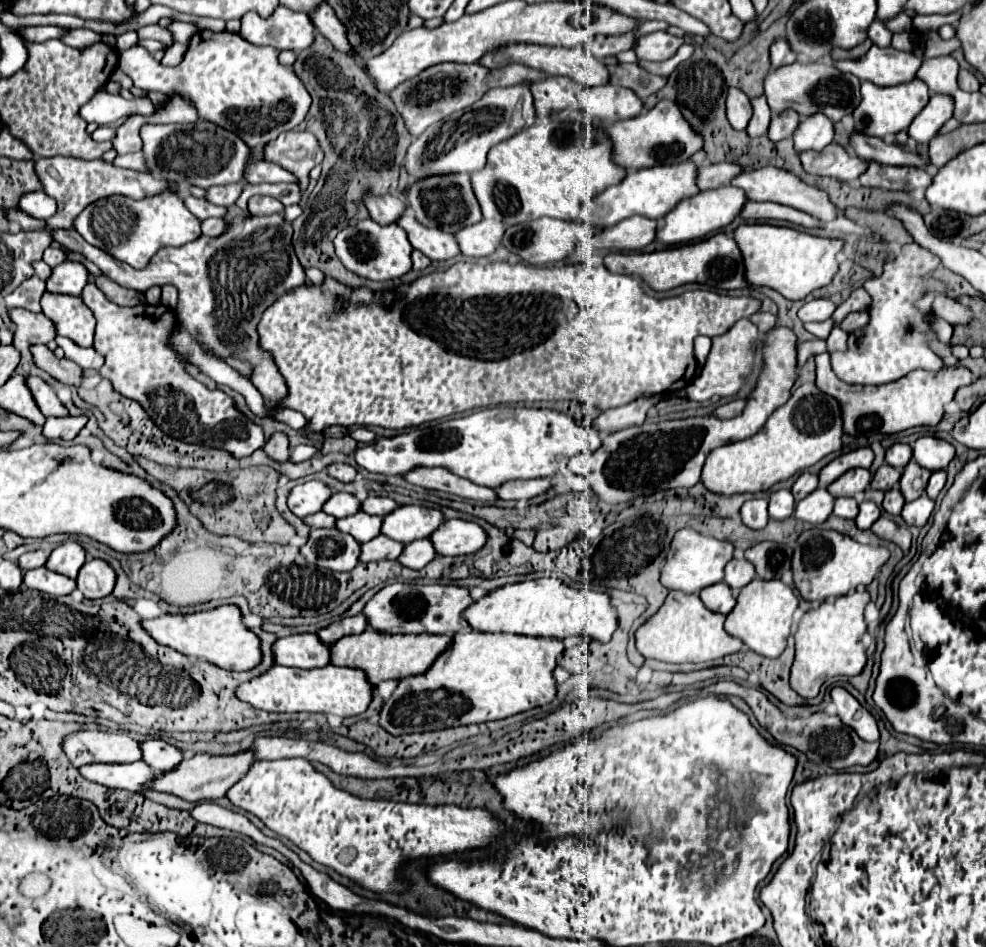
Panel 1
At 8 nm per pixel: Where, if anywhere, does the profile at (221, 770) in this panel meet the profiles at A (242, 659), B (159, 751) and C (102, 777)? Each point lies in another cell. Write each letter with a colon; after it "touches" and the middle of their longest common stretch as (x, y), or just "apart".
A: apart
B: touches (170, 767)
C: touches (147, 780)

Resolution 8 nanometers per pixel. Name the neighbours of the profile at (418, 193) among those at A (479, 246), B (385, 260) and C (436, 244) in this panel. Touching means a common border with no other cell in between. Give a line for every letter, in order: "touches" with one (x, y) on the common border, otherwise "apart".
A: touches (468, 225)
B: apart
C: touches (428, 227)

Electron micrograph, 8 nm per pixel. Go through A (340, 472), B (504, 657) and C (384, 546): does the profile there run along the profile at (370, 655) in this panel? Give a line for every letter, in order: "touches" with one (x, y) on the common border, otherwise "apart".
A: apart
B: touches (431, 664)
C: apart

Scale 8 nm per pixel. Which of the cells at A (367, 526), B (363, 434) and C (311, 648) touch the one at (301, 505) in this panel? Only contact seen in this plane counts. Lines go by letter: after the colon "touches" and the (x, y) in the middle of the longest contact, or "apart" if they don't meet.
A: apart
B: apart
C: apart

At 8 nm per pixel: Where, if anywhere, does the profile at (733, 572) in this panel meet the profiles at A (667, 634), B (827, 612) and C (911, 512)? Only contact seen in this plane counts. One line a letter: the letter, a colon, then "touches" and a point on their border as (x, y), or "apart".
A: apart
B: apart
C: apart

